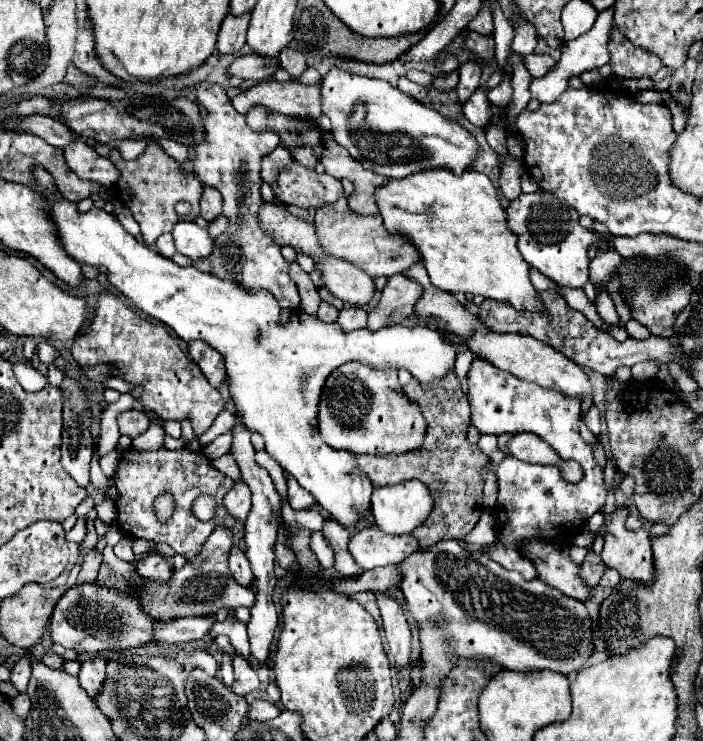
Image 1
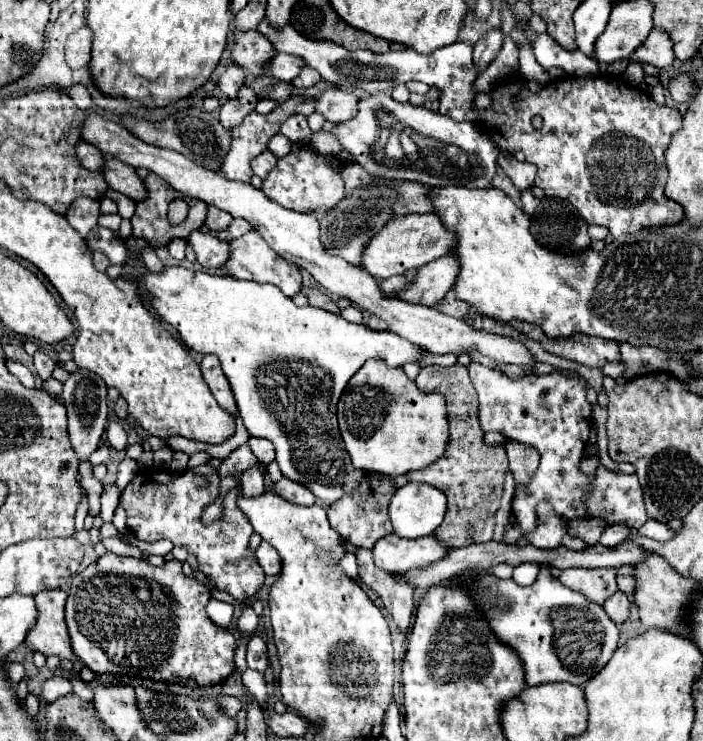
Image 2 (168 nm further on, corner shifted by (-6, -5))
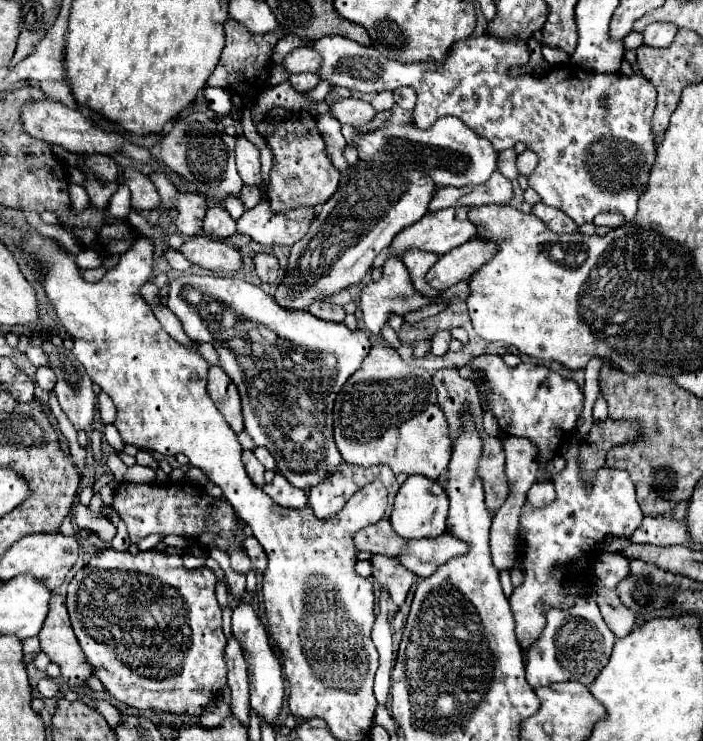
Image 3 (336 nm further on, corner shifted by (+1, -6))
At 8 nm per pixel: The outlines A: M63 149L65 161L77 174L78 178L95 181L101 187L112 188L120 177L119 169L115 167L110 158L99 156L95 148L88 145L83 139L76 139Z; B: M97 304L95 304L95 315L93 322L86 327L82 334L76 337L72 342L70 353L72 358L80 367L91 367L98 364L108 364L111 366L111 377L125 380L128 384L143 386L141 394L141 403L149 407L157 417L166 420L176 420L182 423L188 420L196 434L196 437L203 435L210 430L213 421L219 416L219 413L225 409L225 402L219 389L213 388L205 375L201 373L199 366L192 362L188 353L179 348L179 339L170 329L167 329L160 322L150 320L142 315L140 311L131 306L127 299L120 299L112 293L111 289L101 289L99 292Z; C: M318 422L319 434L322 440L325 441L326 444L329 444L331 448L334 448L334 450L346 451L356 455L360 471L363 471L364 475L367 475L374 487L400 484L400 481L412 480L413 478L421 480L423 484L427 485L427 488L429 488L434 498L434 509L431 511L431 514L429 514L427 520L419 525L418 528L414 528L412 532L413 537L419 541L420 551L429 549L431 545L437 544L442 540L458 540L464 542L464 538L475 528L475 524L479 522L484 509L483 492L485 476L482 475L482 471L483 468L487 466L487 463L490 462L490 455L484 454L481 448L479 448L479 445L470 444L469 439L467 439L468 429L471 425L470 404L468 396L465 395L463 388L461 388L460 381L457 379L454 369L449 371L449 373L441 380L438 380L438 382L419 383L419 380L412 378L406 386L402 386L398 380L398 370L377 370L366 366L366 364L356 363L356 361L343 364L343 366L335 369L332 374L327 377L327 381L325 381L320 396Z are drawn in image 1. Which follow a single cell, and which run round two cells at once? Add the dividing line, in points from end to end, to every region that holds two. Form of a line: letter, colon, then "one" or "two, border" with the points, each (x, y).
A: one
B: one
C: two, border (402, 386), (406, 397), (420, 407), (426, 422), (424, 443), (402, 453), (356, 455)

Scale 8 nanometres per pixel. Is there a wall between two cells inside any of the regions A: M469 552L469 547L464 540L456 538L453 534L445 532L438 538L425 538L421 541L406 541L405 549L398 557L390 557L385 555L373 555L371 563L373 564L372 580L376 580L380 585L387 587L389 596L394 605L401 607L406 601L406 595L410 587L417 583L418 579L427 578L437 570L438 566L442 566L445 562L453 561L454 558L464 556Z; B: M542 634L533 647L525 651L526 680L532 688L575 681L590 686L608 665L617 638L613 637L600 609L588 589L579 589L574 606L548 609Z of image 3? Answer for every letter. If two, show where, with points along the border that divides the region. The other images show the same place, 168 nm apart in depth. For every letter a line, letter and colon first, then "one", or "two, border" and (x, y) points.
A: two, border (398, 557), (398, 560), (418, 578)
B: one

